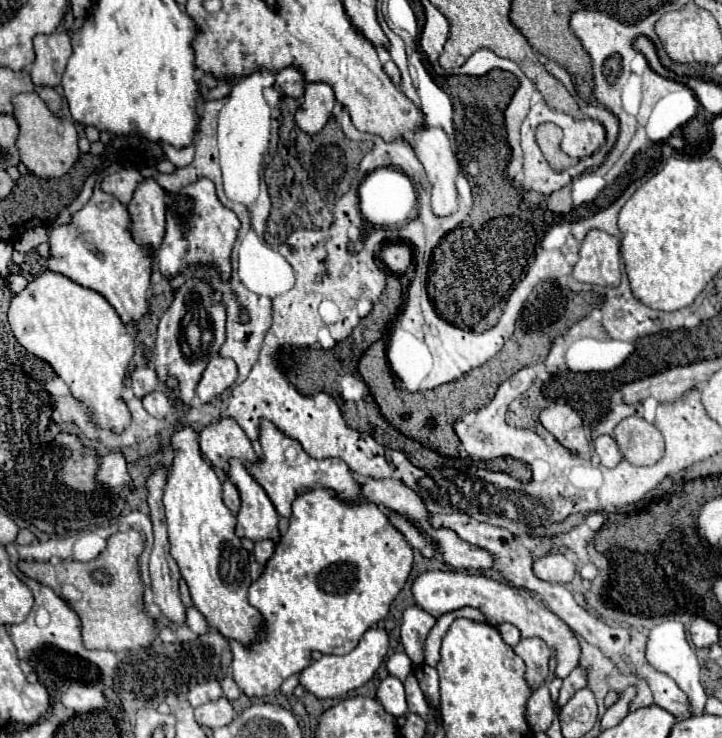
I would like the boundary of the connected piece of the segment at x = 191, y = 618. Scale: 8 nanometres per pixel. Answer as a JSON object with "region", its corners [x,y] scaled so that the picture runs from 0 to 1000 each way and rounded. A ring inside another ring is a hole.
{"region":[[[271,824],[258,825],[258,846],[273,860],[284,859],[291,854],[285,839]]]}

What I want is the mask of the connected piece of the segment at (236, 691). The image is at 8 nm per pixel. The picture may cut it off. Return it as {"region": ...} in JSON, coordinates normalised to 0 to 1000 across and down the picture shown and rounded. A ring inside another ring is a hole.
{"region":[[[316,911],[316,916],[307,921],[307,932],[310,932],[310,943],[313,943],[316,949],[324,949],[324,946],[330,946],[330,943],[335,940],[319,911]]]}

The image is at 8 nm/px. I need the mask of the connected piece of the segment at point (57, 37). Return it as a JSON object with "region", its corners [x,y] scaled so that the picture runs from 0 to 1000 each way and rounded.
{"region":[[[75,43],[69,49],[53,46],[47,49],[47,70],[50,81],[42,92],[44,111],[58,117],[80,117],[100,73],[97,49],[91,43]]]}

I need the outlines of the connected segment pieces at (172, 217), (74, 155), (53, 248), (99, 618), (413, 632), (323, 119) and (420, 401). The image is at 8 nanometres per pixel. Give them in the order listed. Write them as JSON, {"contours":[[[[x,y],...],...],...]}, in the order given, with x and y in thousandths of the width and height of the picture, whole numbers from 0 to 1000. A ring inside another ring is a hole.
{"contours":[[[[271,244],[249,257],[235,274],[230,287],[230,320],[224,325],[224,336],[219,339],[216,358],[230,377],[238,377],[247,366],[258,363],[266,355],[288,358],[296,355],[307,369],[307,377],[319,377],[319,341],[330,317],[332,301],[327,290],[305,276],[296,260],[294,244]]],[[[50,125],[25,127],[17,136],[17,141],[19,141],[19,160],[28,171],[22,201],[28,206],[28,217],[33,220],[33,225],[44,236],[58,241],[83,241],[86,236],[91,236],[102,225],[111,209],[105,171],[97,163],[72,154]]],[[[130,255],[127,268],[108,287],[100,290],[97,304],[66,306],[66,331],[69,331],[69,347],[55,350],[53,355],[64,366],[83,369],[97,379],[102,379],[105,385],[141,398],[158,415],[172,439],[191,439],[197,431],[208,425],[205,393],[213,363],[213,347],[208,347],[208,341],[197,341],[197,336],[191,336],[191,331],[180,325],[180,293],[175,293],[175,279],[166,271],[158,271],[158,266],[141,260],[139,255]]],[[[177,715],[155,724],[150,729],[150,743],[127,762],[114,764],[105,759],[86,759],[80,764],[69,764],[28,759],[25,770],[36,780],[75,797],[78,802],[86,802],[89,791],[102,794],[111,802],[111,813],[100,816],[100,824],[111,835],[114,867],[119,878],[177,883],[205,875],[219,862],[216,843],[199,827],[199,791],[191,775],[191,753],[197,751],[197,743],[197,724]]],[[[568,821],[557,832],[557,848],[554,848],[557,875],[573,902],[587,900],[587,867],[593,864],[601,846],[604,837],[579,821]]],[[[449,111],[424,114],[418,141],[407,154],[413,173],[427,182],[443,179],[449,173],[449,168],[454,165],[463,141],[465,141],[465,133],[454,114],[449,114]]],[[[717,442],[717,444],[712,447],[712,453],[701,461],[701,466],[695,469],[695,474],[693,474],[684,485],[679,485],[679,488],[670,491],[668,496],[651,501],[651,504],[643,507],[640,512],[634,512],[634,515],[629,515],[629,518],[623,518],[623,520],[607,523],[607,526],[601,526],[601,528],[590,528],[590,531],[554,531],[554,528],[546,523],[543,501],[540,501],[537,488],[535,488],[535,463],[532,463],[532,461],[518,463],[518,466],[501,480],[499,493],[496,493],[496,501],[499,501],[501,512],[504,512],[504,518],[510,520],[512,534],[518,537],[521,547],[526,550],[529,564],[532,564],[548,583],[554,583],[554,585],[557,585],[560,591],[565,591],[565,593],[573,593],[573,596],[584,599],[587,604],[593,604],[596,610],[601,610],[601,612],[607,612],[607,615],[615,615],[615,618],[634,618],[637,596],[634,596],[634,591],[632,591],[632,585],[629,585],[629,580],[626,580],[626,577],[629,577],[629,566],[640,566],[643,561],[648,561],[648,558],[654,558],[654,556],[662,556],[662,553],[668,553],[668,550],[673,550],[673,547],[684,539],[684,534],[687,534],[693,518],[698,518],[698,515],[706,512],[712,504],[717,504],[720,499],[726,499],[726,496],[715,493],[715,482],[717,482],[717,488],[726,482],[726,491],[731,491],[740,480],[753,480],[753,485],[756,485],[759,474],[762,474],[762,466],[765,466],[765,461],[759,463],[759,472],[751,477],[751,474],[748,474],[748,472],[751,472],[751,447],[748,447],[748,444],[720,444],[720,442]],[[737,450],[745,453],[745,455],[737,458],[737,455],[734,455]]]]}

